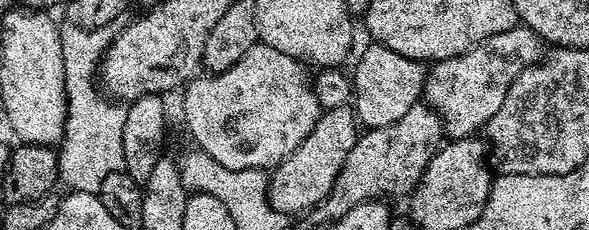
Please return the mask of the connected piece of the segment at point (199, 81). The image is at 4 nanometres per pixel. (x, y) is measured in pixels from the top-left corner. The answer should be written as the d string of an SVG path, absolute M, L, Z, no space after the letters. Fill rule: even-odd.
M258 43L230 71L215 75L197 75L183 86L184 121L188 124L189 133L196 139L195 143L211 159L217 160L228 169L271 170L279 165L280 160L314 131L322 108L313 89L310 77L304 74L305 66L274 47Z

